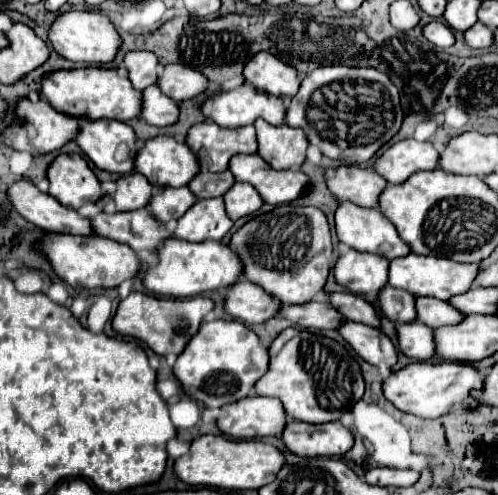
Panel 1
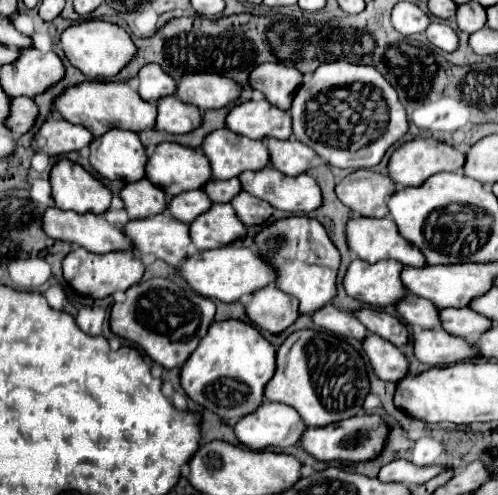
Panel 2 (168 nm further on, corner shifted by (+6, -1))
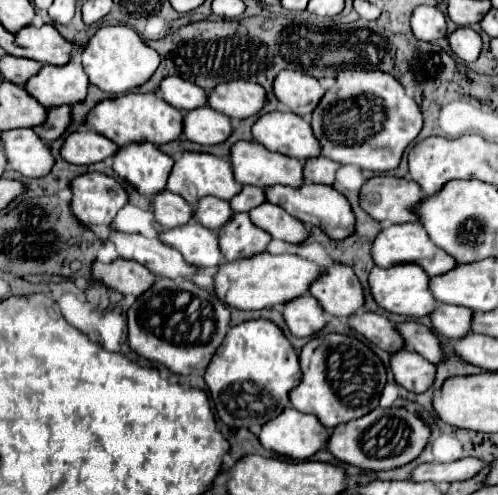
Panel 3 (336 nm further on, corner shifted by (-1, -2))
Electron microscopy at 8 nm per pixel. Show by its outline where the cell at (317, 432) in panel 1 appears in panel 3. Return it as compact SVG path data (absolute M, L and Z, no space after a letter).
M375 408L359 420L339 424L333 428L327 450L345 464L363 470L391 470L415 460L425 448L429 438L429 428L421 418L405 408Z

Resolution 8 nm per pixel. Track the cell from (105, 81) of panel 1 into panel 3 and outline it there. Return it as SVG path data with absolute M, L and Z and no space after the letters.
M127 92L117 98L101 100L97 106L91 108L85 122L95 132L107 136L119 146L131 142L153 142L161 146L171 140L177 140L183 132L183 114L177 108L165 104L155 94L139 94L139 92Z

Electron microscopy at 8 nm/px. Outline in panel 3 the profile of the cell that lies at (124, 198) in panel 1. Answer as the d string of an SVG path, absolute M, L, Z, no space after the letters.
M161 190L151 198L151 210L155 214L155 220L163 228L175 228L193 220L191 204L187 204L187 200L169 190Z

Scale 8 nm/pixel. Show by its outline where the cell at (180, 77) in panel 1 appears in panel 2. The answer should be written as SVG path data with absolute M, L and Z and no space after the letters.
M194 73L184 75L184 79L178 81L178 93L186 103L194 103L202 111L208 109L222 109L230 103L234 103L242 93L242 87L224 75L214 73Z

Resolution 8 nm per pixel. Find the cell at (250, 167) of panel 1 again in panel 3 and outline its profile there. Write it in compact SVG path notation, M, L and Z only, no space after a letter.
M275 184L275 188L263 188L267 202L281 206L287 210L293 218L309 224L309 226L319 226L329 238L347 238L353 232L355 216L351 212L351 206L347 198L337 192L333 186L327 184L303 184L303 188L283 188L281 184Z

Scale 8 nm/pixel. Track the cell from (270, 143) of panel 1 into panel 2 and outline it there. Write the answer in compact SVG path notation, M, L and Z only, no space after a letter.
M266 139L268 151L272 151L272 167L282 171L284 175L296 177L306 173L312 167L312 161L318 157L308 145L288 139L288 141L274 141Z

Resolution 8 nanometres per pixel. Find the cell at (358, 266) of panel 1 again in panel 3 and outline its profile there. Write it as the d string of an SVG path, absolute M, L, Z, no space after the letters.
M399 264L399 266L391 266L391 268L375 266L369 274L369 290L371 290L377 306L381 306L383 310L393 312L393 314L415 316L415 318L427 316L435 308L435 298L431 296L427 282L429 282L429 276L427 276L427 272L423 272L423 268L419 268L419 264Z

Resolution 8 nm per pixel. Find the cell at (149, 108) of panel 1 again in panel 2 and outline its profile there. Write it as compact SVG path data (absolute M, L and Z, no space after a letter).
M166 97L158 101L156 129L164 129L172 135L192 133L202 125L202 111L192 103L184 103L178 97Z

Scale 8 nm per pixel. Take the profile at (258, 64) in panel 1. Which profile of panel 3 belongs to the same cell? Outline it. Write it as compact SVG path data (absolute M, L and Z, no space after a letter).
M283 70L273 82L273 92L281 108L299 116L309 116L325 90L319 82L301 70Z

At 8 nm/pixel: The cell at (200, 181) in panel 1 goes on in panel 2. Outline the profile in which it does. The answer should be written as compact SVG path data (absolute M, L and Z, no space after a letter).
M214 179L204 187L204 191L214 203L230 203L242 191L242 187L238 179L228 179L228 181Z

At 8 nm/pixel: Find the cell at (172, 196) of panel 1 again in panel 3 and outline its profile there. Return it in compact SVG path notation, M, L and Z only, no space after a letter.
M203 196L193 210L193 220L209 230L219 230L229 218L233 210L227 200L215 200L213 196Z

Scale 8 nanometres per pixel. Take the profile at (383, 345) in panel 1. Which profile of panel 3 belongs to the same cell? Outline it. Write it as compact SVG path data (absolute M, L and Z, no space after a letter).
M407 348L391 354L391 372L397 384L415 394L425 392L435 378L435 366Z

